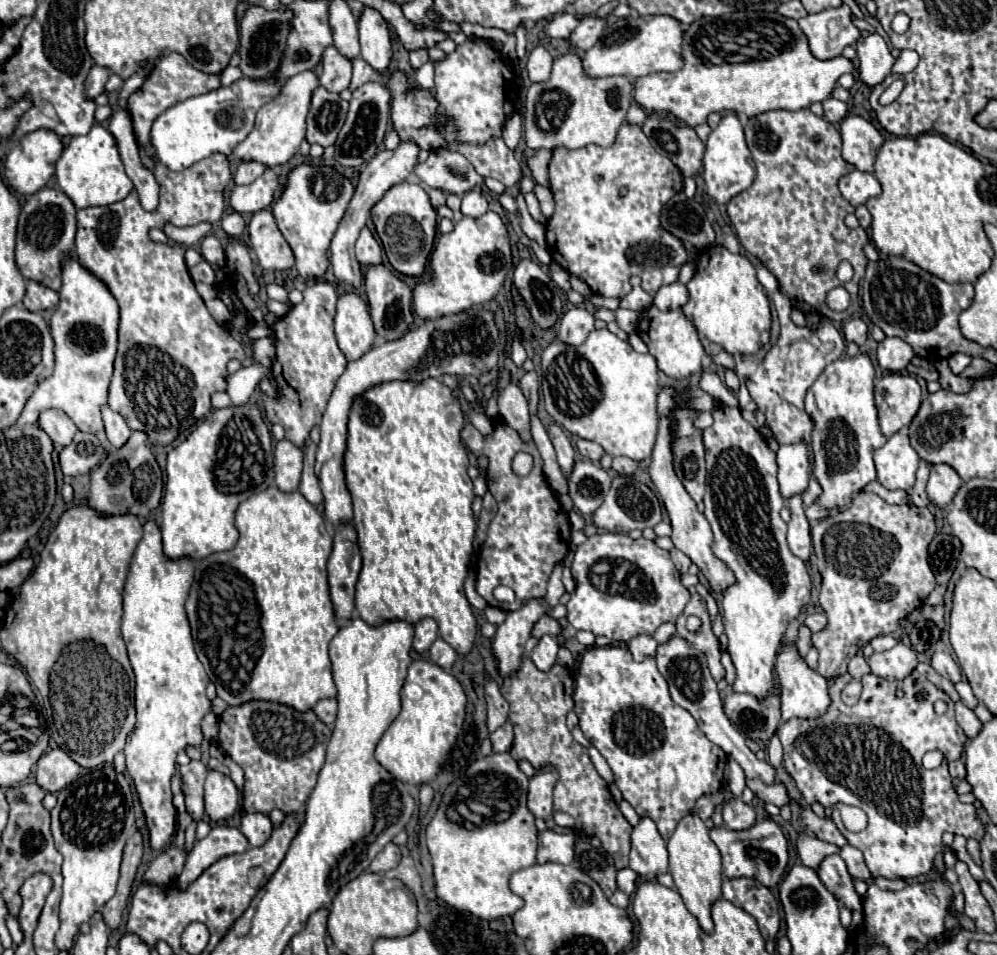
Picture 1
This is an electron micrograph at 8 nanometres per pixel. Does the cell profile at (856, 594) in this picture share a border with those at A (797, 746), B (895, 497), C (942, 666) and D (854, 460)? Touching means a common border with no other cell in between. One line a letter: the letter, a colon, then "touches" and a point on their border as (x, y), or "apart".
A: touches (838, 676)
B: touches (885, 500)
C: apart
D: touches (840, 511)

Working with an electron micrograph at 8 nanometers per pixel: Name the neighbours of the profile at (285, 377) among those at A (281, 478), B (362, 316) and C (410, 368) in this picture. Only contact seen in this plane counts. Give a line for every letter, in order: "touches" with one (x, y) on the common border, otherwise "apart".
A: touches (292, 441)
B: touches (334, 329)
C: touches (331, 392)

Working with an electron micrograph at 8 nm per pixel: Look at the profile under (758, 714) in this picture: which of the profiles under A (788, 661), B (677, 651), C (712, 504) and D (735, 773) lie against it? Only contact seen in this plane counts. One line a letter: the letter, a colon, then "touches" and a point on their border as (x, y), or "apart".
A: touches (779, 717)
B: touches (730, 720)
C: touches (752, 695)
D: apart

